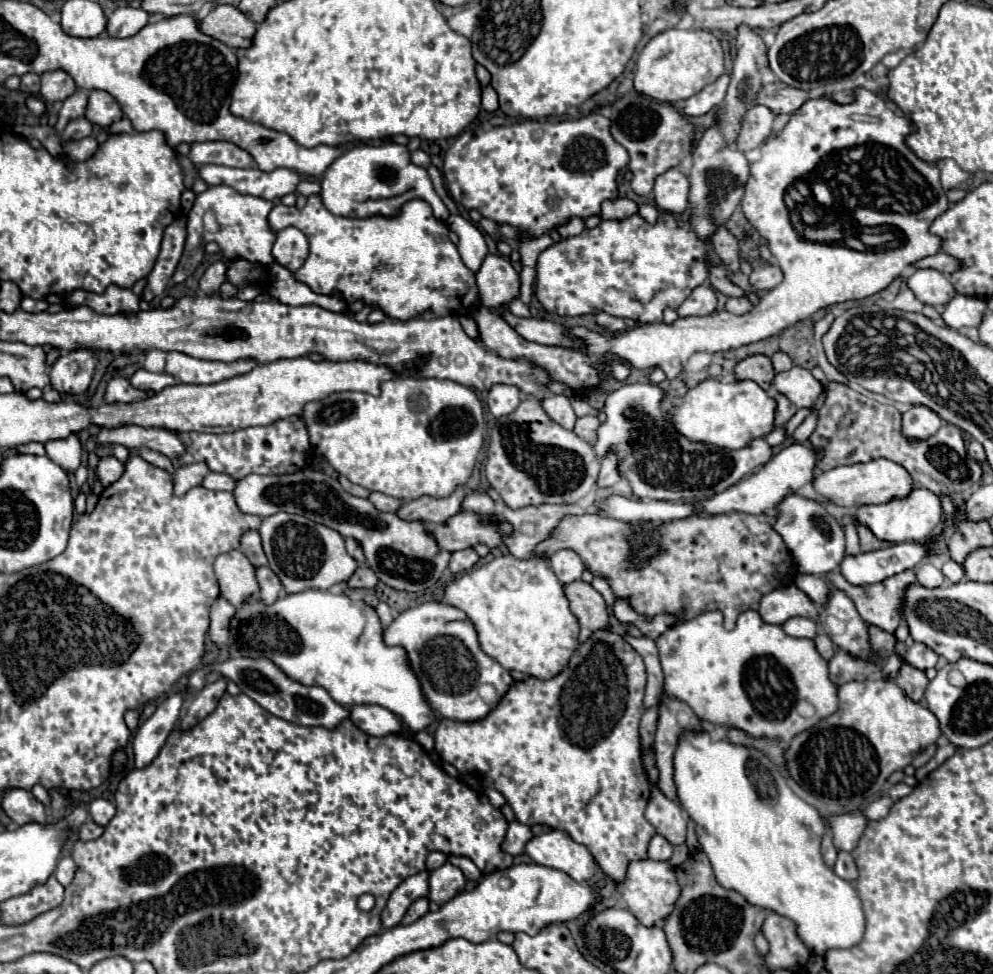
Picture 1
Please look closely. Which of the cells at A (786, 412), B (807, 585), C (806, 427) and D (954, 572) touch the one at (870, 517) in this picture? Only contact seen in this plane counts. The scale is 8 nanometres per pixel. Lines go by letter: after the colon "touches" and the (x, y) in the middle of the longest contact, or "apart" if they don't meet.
A: apart
B: apart
C: apart
D: apart

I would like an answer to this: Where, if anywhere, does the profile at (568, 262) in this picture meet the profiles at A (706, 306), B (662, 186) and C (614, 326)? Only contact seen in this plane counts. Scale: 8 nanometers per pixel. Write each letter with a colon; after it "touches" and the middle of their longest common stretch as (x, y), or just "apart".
A: touches (689, 294)
B: touches (670, 212)
C: touches (616, 316)

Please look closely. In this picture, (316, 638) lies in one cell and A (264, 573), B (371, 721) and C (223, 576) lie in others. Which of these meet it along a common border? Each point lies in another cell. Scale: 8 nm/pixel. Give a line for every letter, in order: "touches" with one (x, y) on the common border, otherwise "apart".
A: touches (270, 603)
B: touches (383, 708)
C: touches (246, 600)

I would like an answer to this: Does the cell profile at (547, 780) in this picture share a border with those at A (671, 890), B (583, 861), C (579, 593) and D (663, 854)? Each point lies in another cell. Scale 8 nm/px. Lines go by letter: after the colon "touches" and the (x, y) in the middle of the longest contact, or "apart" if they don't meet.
A: touches (627, 867)
B: touches (577, 842)
C: touches (592, 634)
D: touches (648, 844)

